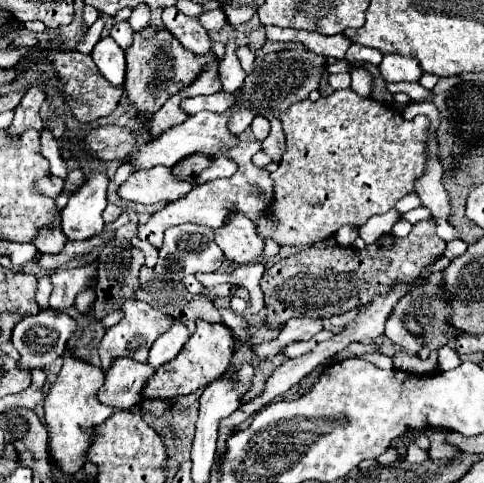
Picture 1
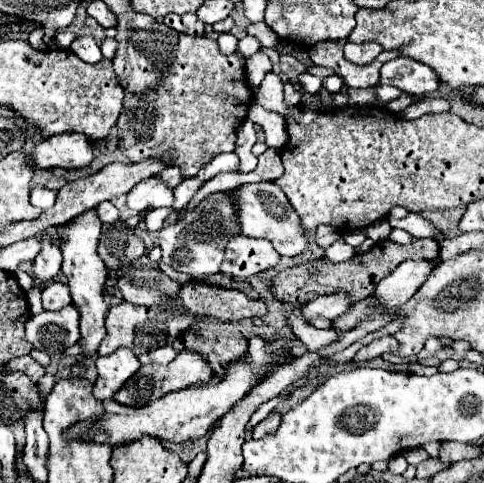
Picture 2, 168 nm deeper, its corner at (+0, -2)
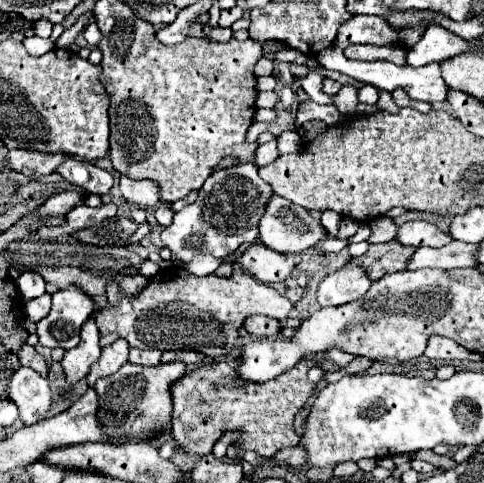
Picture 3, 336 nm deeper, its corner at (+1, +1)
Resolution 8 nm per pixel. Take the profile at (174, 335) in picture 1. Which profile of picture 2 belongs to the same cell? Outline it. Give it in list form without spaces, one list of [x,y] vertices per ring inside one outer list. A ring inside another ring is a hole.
[[[167,345],[167,347],[159,347],[159,349],[155,349],[155,351],[151,351],[151,353],[145,353],[145,355],[139,355],[137,359],[143,363],[143,365],[147,365],[147,363],[157,363],[157,365],[167,365],[167,363],[171,363],[173,359],[175,359],[175,349],[171,347],[171,345]]]

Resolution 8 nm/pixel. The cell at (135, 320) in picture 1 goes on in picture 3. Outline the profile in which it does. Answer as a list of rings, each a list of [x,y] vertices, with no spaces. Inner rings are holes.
[[[174,266],[148,280],[146,288],[132,300],[122,300],[118,306],[104,306],[96,324],[100,330],[100,346],[108,346],[118,338],[128,340],[130,348],[158,348],[166,350],[196,350],[210,358],[228,354],[238,340],[238,330],[246,316],[264,314],[276,320],[286,320],[290,306],[282,308],[282,302],[290,302],[274,288],[256,282],[250,274],[234,268],[230,278],[194,276],[186,268]]]

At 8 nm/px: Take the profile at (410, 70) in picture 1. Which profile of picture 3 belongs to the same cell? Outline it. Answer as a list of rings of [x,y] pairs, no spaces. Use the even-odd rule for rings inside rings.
[[[330,46],[326,50],[322,50],[318,54],[318,62],[330,70],[338,70],[358,82],[364,82],[364,84],[374,84],[378,86],[380,90],[388,90],[388,92],[394,92],[396,88],[402,88],[408,92],[410,98],[414,100],[424,100],[424,102],[442,102],[446,100],[446,82],[442,80],[440,76],[440,64],[426,64],[422,68],[414,68],[414,66],[408,66],[408,64],[394,64],[390,60],[374,60],[374,62],[354,62],[354,60],[348,60],[344,56],[344,52],[338,48],[338,46]]]

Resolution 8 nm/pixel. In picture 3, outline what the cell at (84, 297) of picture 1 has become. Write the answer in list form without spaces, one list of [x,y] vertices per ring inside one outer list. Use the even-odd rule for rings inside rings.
[[[94,302],[94,312],[92,316],[84,322],[82,326],[82,340],[76,348],[68,350],[66,356],[62,358],[62,368],[64,368],[64,374],[68,378],[68,382],[78,382],[80,378],[84,378],[88,372],[90,372],[90,366],[100,358],[100,346],[98,346],[98,338],[100,338],[100,332],[98,332],[98,326],[94,322],[96,314],[98,314],[100,306]]]

